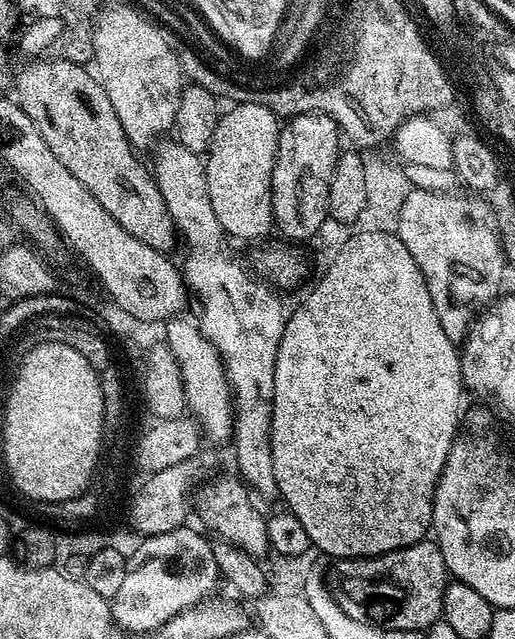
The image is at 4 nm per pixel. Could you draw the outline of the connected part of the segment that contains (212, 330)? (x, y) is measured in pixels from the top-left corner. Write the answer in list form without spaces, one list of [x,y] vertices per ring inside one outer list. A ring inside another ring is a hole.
[[[176,141],[158,142],[155,150],[152,152],[153,163],[151,162],[151,170],[153,178],[157,180],[159,185],[159,193],[163,193],[163,201],[167,201],[167,209],[173,218],[174,228],[185,238],[185,267],[183,263],[183,278],[185,286],[197,298],[197,303],[201,306],[201,319],[199,318],[199,326],[202,333],[211,341],[211,345],[215,345],[217,352],[221,354],[221,360],[225,362],[225,376],[229,378],[229,390],[233,392],[233,434],[231,436],[231,444],[233,443],[233,455],[237,458],[236,474],[256,494],[258,495],[277,495],[277,482],[275,481],[275,461],[271,461],[271,413],[273,412],[273,398],[275,397],[275,357],[279,353],[279,341],[283,337],[283,329],[285,328],[285,320],[287,318],[286,308],[281,308],[281,299],[276,290],[266,280],[258,277],[248,266],[237,260],[237,255],[233,252],[234,244],[231,242],[230,236],[226,235],[223,225],[219,225],[219,217],[215,217],[215,209],[211,209],[211,197],[207,194],[207,173],[205,172],[205,161],[202,156],[197,155],[191,149],[187,149],[181,143]]]

